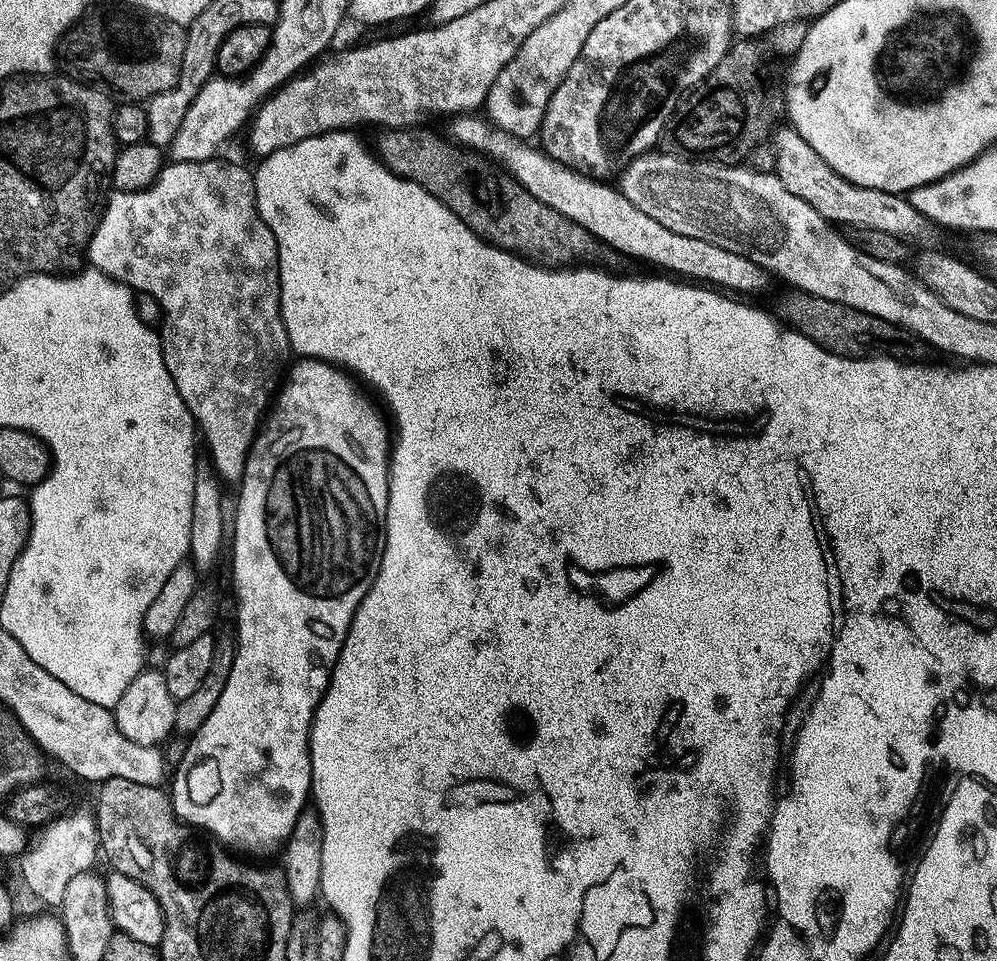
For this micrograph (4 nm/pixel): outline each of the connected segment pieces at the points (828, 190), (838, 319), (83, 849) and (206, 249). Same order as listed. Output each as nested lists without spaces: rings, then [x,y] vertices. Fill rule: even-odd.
[[[791,126],[777,127],[771,133],[770,143],[773,148],[774,158],[776,159],[774,174],[780,179],[782,186],[786,186],[786,190],[790,190],[790,194],[794,194],[794,198],[802,198],[802,202],[814,206],[814,210],[818,210],[820,217],[823,220],[827,220],[829,224],[833,226],[844,224],[843,227],[845,229],[865,228],[866,230],[882,230],[885,234],[894,234],[895,236],[902,237],[902,239],[907,240],[909,245],[912,246],[935,245],[932,243],[936,240],[936,232],[938,232],[937,225],[926,219],[908,201],[907,195],[858,186],[854,182],[842,178],[842,174],[838,174],[838,170],[831,168],[822,158],[822,154],[818,154],[818,150],[814,150],[814,146],[810,146],[810,142],[806,142],[806,138],[802,138],[802,134],[798,134],[798,130]]]
[[[788,290],[788,293],[777,302],[776,312],[775,315],[791,331],[800,332],[819,348],[825,348],[836,356],[867,358],[875,354],[890,356],[904,362],[912,358],[908,356],[914,355],[918,347],[917,341],[905,328],[894,326],[882,318],[874,318],[862,310],[854,310],[854,306],[846,306],[842,302],[830,302],[830,298],[818,298],[808,292]]]
[[[88,811],[76,812],[73,816],[66,815],[60,814],[43,825],[40,833],[44,833],[24,849],[18,860],[18,876],[25,880],[45,906],[59,906],[64,901],[70,880],[78,874],[88,872],[96,856],[98,860],[98,837],[93,813]]]
[[[213,158],[211,160],[199,160],[198,162],[168,162],[160,169],[159,176],[148,188],[140,192],[119,192],[113,191],[112,197],[103,205],[99,213],[96,229],[92,231],[92,237],[88,239],[86,245],[86,260],[91,267],[106,274],[111,280],[121,284],[127,284],[129,288],[137,293],[145,292],[150,294],[158,302],[158,306],[164,315],[163,320],[158,325],[158,335],[160,337],[160,349],[166,370],[170,370],[170,378],[176,380],[178,394],[182,394],[182,402],[186,402],[188,413],[192,416],[195,427],[204,435],[204,440],[208,443],[210,463],[217,476],[225,485],[239,485],[240,479],[246,470],[246,458],[250,446],[256,440],[256,433],[262,423],[262,417],[277,391],[282,380],[282,373],[285,371],[284,355],[289,355],[288,335],[286,326],[282,322],[280,313],[280,271],[278,270],[278,254],[276,253],[276,243],[274,234],[270,234],[270,226],[262,222],[258,214],[256,205],[256,186],[254,176],[240,164],[231,164],[228,160]],[[180,288],[228,288],[225,292],[192,292],[184,300],[184,324],[188,327],[188,349],[184,352],[184,357],[180,360]]]

